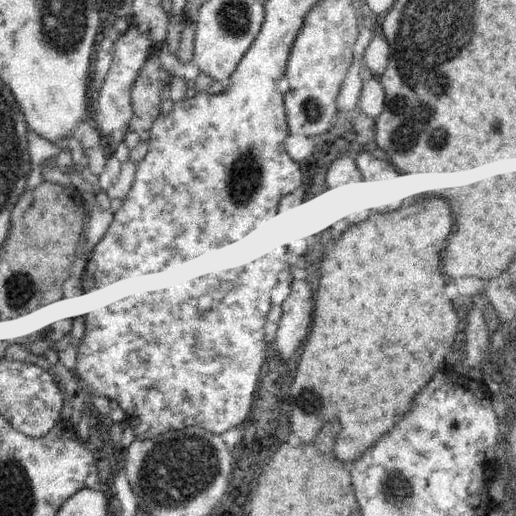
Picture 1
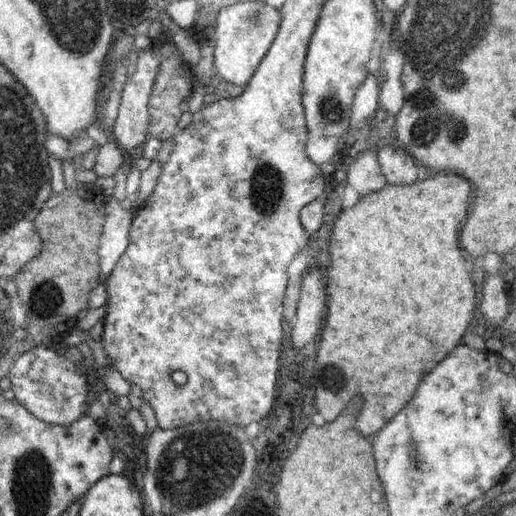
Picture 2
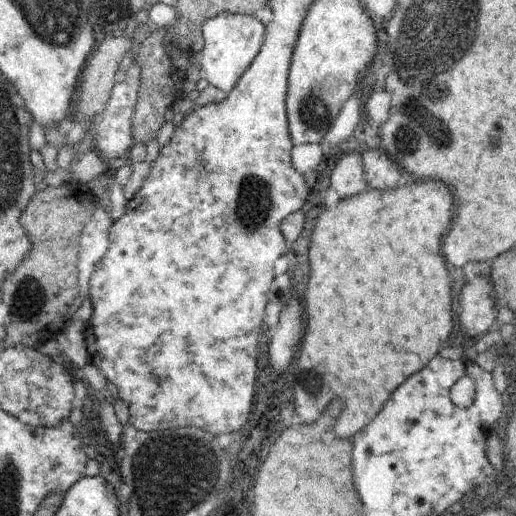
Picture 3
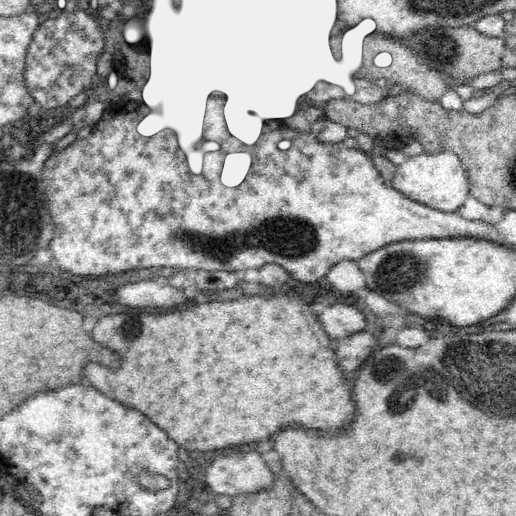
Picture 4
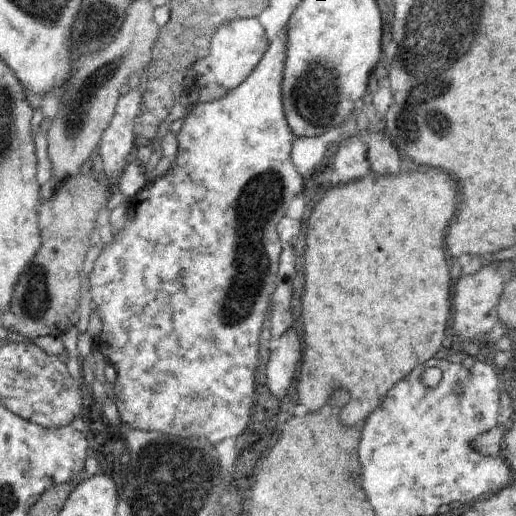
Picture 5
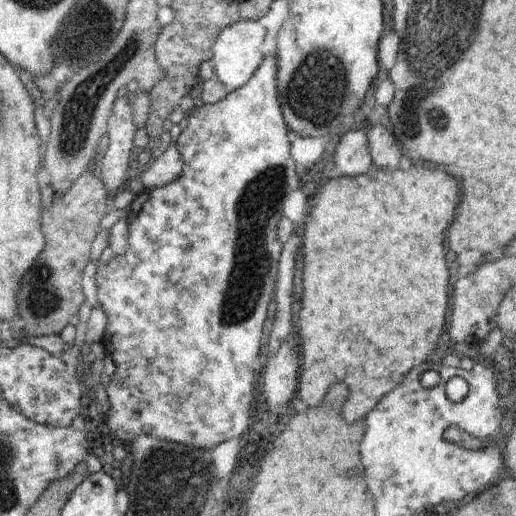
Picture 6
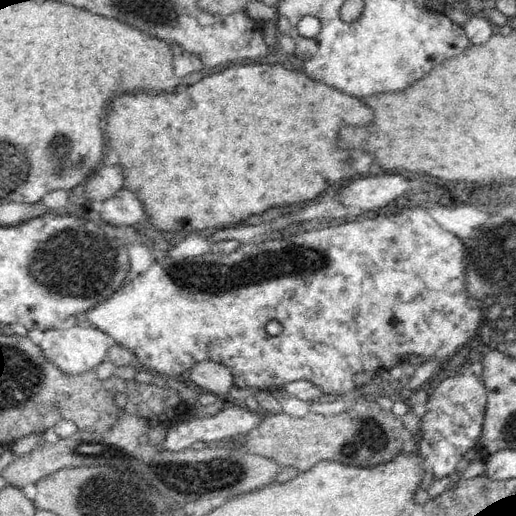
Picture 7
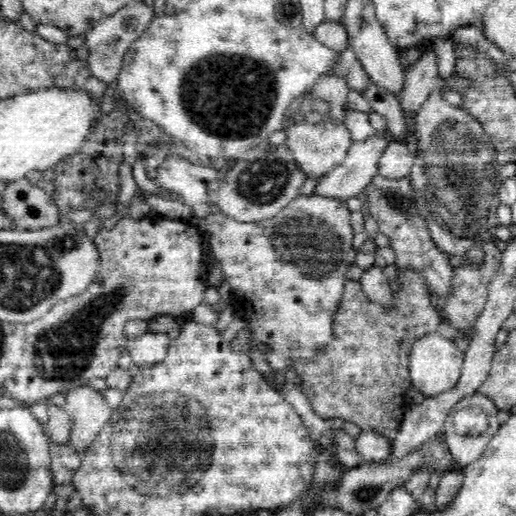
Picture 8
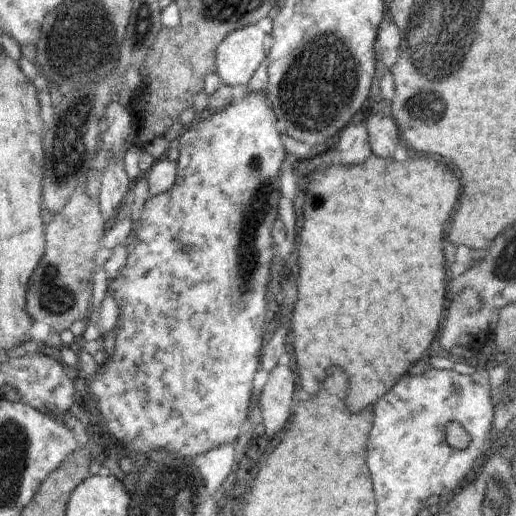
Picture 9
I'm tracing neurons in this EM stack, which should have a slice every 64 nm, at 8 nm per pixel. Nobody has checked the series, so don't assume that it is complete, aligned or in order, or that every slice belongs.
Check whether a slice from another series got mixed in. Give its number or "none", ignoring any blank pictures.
8

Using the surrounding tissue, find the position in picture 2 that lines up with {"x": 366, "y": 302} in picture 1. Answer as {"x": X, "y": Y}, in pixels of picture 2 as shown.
{"x": 382, "y": 276}

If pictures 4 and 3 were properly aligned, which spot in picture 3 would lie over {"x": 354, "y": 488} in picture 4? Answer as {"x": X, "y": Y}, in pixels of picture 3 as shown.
{"x": 515, "y": 192}

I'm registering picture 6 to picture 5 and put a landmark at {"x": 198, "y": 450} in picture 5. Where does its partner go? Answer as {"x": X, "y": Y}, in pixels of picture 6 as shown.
{"x": 198, "y": 450}

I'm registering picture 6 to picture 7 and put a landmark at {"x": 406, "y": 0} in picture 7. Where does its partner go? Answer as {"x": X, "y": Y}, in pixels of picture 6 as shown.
{"x": 445, "y": 489}

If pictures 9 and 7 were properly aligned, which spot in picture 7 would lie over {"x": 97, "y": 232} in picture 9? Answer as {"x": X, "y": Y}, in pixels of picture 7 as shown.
{"x": 292, "y": 418}

